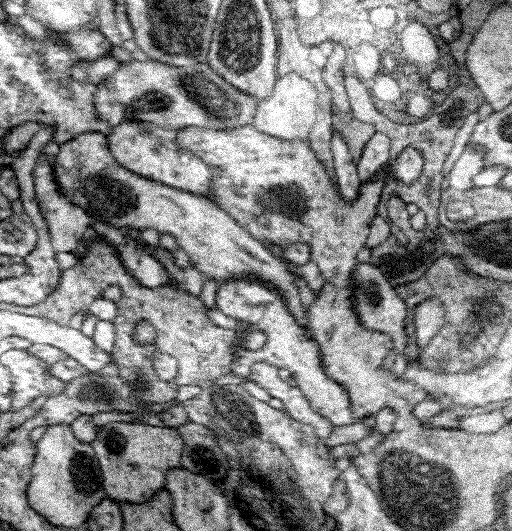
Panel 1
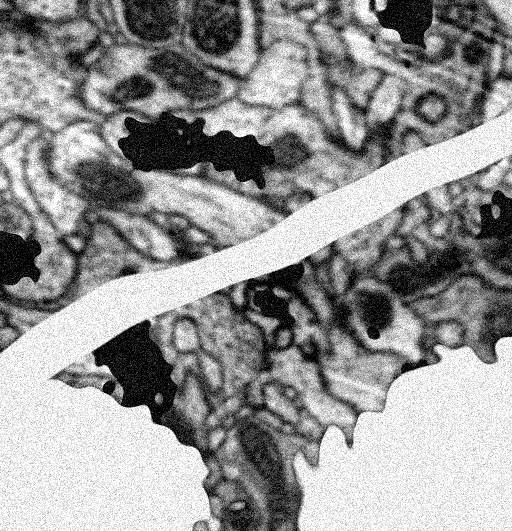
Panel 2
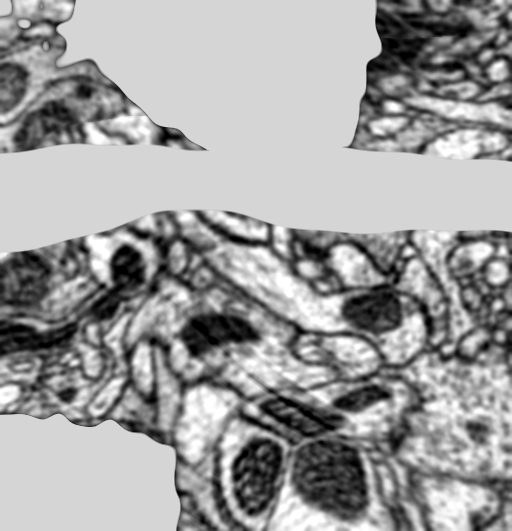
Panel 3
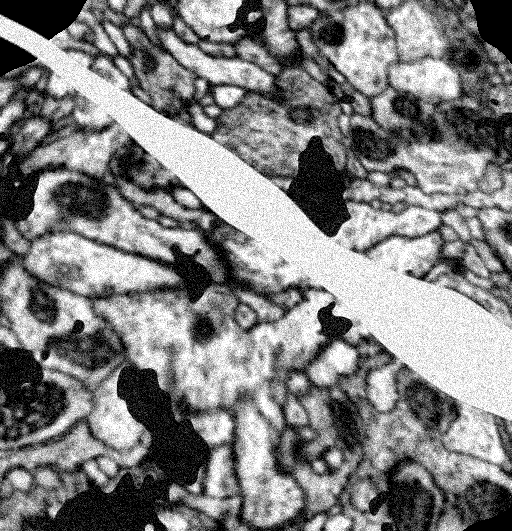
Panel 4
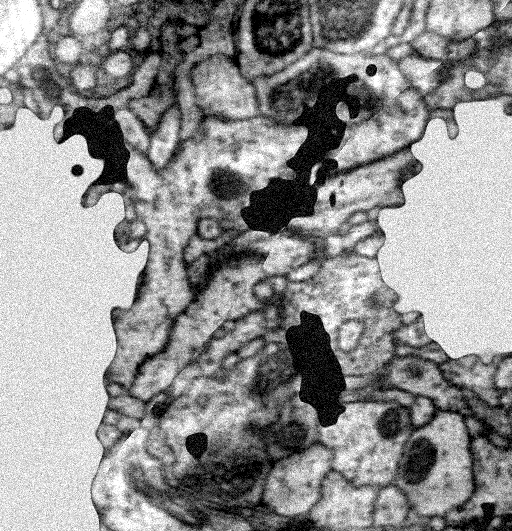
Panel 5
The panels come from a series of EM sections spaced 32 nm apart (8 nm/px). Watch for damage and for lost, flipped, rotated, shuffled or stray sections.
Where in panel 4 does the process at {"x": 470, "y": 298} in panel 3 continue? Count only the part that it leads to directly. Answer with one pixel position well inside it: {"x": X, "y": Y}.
{"x": 31, "y": 131}

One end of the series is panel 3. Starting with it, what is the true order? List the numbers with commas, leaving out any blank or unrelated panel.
3, 2, 1, 5, 4

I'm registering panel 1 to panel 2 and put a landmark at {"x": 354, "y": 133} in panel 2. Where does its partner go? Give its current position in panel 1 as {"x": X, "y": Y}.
{"x": 350, "y": 191}

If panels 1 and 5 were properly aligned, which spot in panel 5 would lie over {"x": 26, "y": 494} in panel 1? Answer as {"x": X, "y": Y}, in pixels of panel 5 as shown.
{"x": 475, "y": 490}

